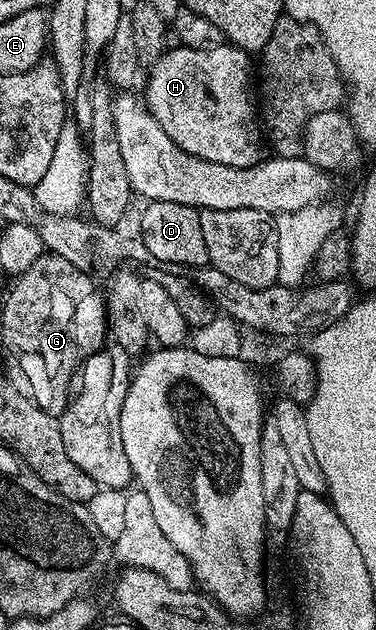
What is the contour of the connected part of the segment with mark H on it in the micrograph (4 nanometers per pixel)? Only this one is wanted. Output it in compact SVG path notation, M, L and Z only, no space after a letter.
M224 42L221 46L217 46L213 50L193 50L192 48L184 48L182 46L172 47L164 52L162 58L157 63L150 65L148 74L145 76L145 84L147 80L147 96L145 95L145 103L147 109L153 114L153 118L157 120L161 126L161 130L165 130L165 134L169 134L169 138L173 138L173 142L181 150L188 152L190 156L196 156L202 160L209 162L217 162L221 166L233 166L234 168L252 168L255 164L260 163L264 159L265 153L265 136L261 131L261 116L257 111L257 96L253 91L253 60L248 53L242 48L236 48L230 42Z

